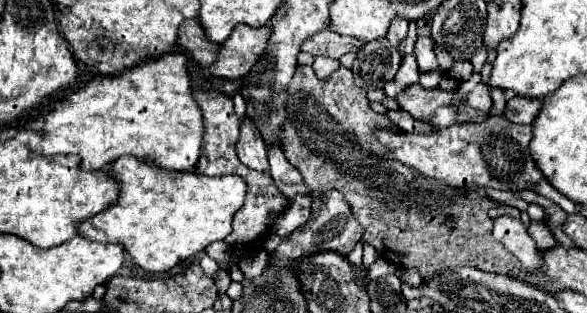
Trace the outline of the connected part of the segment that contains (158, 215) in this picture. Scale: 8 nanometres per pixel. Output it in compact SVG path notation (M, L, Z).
M119 156L111 162L107 170L109 176L119 184L117 204L107 210L83 220L79 224L79 234L83 238L103 242L103 244L121 244L131 260L145 272L167 272L181 260L203 252L203 248L215 240L223 240L231 232L233 214L241 208L245 198L245 182L239 176L201 176L197 172L171 172L157 166L147 166L135 156Z

